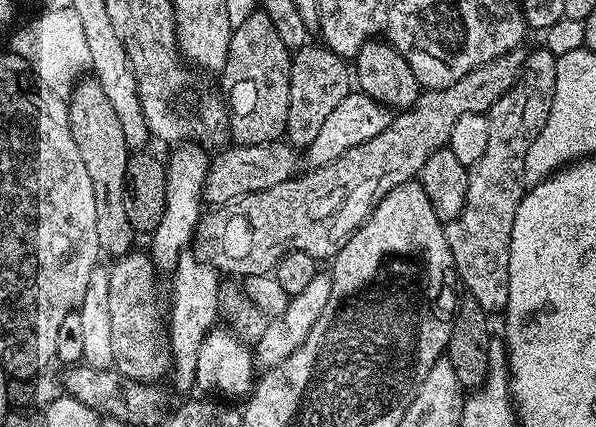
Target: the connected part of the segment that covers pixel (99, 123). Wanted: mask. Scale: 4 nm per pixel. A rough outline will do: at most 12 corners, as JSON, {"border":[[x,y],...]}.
{"border":[[102,84],[71,87],[74,145],[94,184],[98,240],[127,254],[130,148]]}

